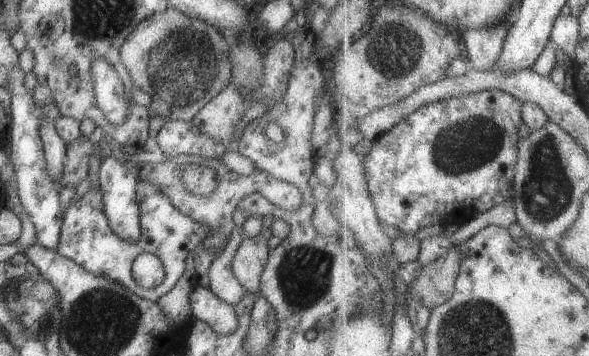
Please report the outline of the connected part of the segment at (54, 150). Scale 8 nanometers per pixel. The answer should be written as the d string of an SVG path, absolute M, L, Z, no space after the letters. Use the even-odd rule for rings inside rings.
M46 115L39 121L38 133L42 142L45 172L57 183L65 160L65 141L55 130L53 121Z

